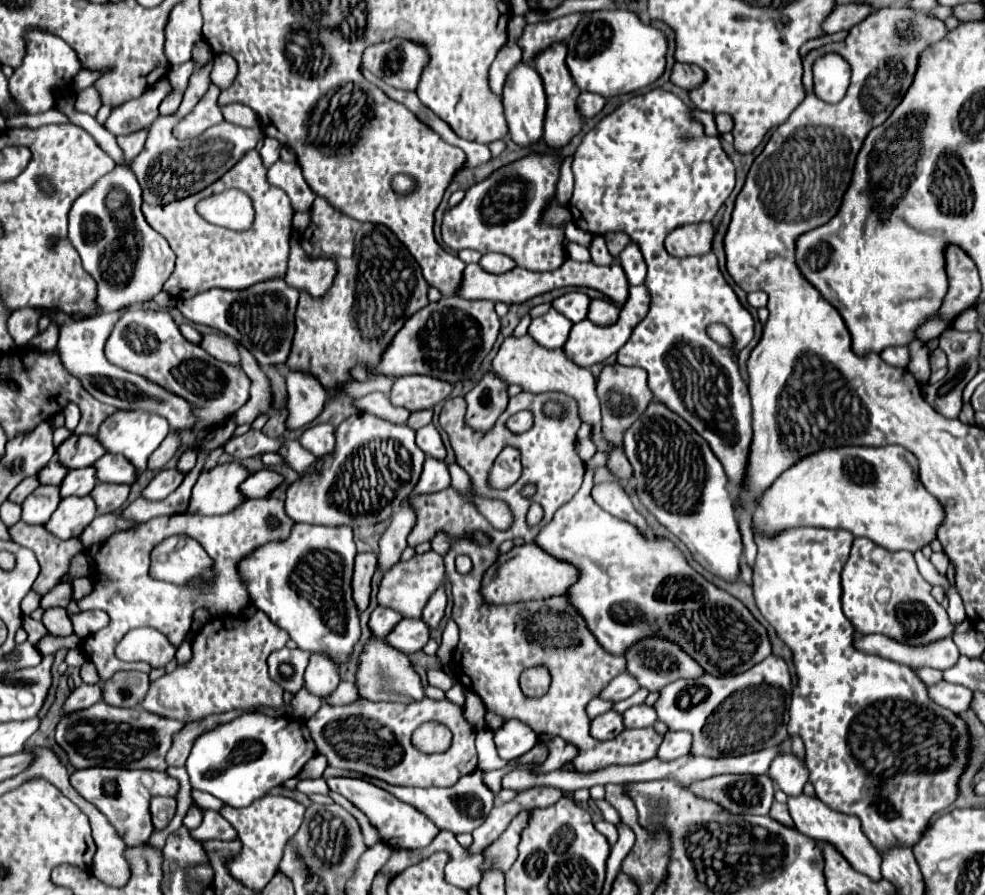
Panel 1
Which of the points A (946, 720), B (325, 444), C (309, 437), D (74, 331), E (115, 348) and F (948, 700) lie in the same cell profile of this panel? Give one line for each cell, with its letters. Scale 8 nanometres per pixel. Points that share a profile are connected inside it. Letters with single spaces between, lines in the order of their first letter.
A
B C
D
E
F

